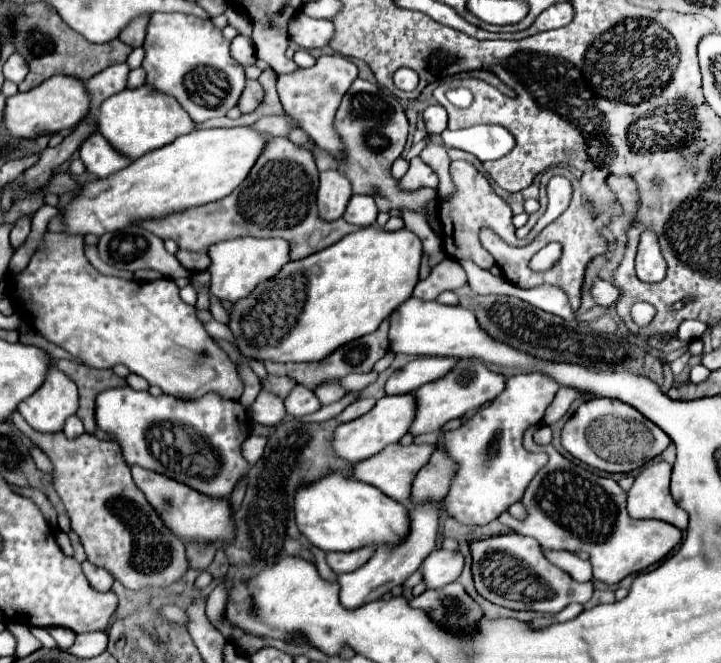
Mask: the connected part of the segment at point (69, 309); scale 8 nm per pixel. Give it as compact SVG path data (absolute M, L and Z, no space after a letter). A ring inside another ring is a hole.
M47 231L43 235L43 247L35 251L23 273L11 277L9 295L15 305L19 295L21 307L25 307L37 333L41 333L49 343L69 351L73 357L83 359L89 367L113 369L115 365L125 365L131 373L147 379L149 385L159 385L163 393L179 399L197 399L205 393L217 393L237 401L243 393L243 383L237 375L235 363L203 329L195 307L181 301L179 287L171 279L163 277L143 283L101 275L83 253L83 235Z

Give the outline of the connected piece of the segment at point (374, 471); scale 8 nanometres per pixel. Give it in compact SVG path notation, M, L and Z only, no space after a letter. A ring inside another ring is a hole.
M393 443L393 445L387 445L383 451L379 451L377 455L365 459L365 461L359 461L353 469L353 477L363 481L363 483L369 483L377 489L381 489L385 495L389 495L391 499L399 501L399 503L407 503L409 501L409 493L411 493L411 483L413 483L413 477L417 475L417 471L421 469L421 465L425 465L425 461L429 461L431 453L437 449L437 445L429 445L429 443L423 443L423 445L399 445L399 443Z

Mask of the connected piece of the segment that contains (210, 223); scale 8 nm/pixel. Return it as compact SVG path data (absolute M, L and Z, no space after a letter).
M273 137L247 179L231 195L209 205L171 213L157 221L141 221L139 227L157 233L161 239L173 239L179 245L179 263L191 273L199 273L209 267L209 245L243 235L287 239L291 243L291 257L303 259L359 229L343 219L323 221L317 213L317 187L319 171L311 151L293 145L285 137Z

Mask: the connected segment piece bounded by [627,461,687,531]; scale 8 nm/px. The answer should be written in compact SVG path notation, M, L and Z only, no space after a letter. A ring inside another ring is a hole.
M665 461L647 465L629 491L627 511L635 519L661 519L683 531L687 527L687 513L675 505L669 493L671 469Z

